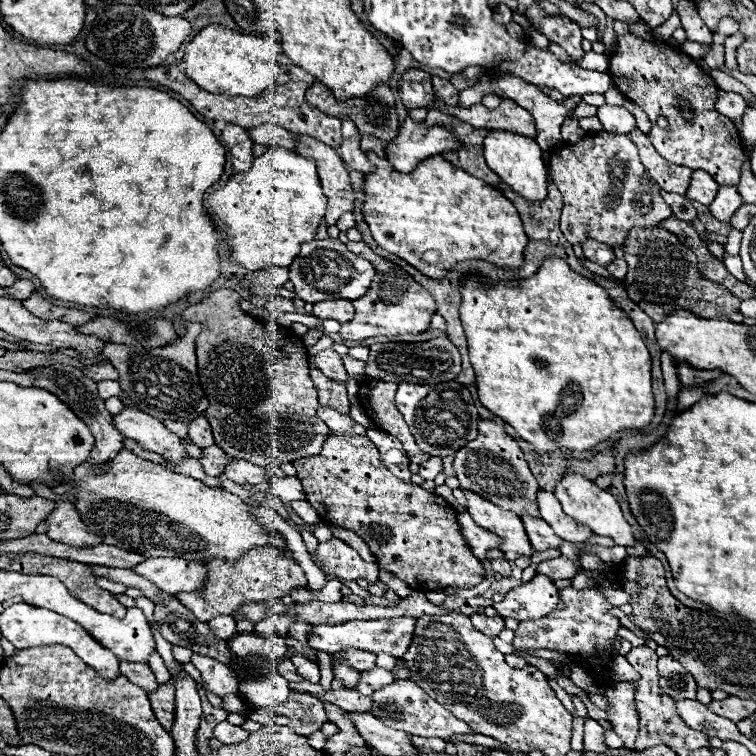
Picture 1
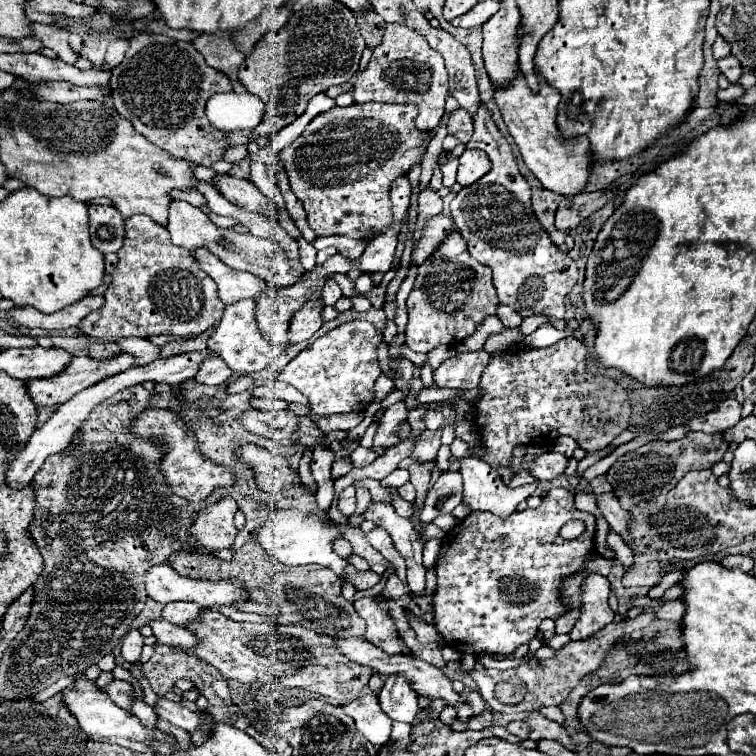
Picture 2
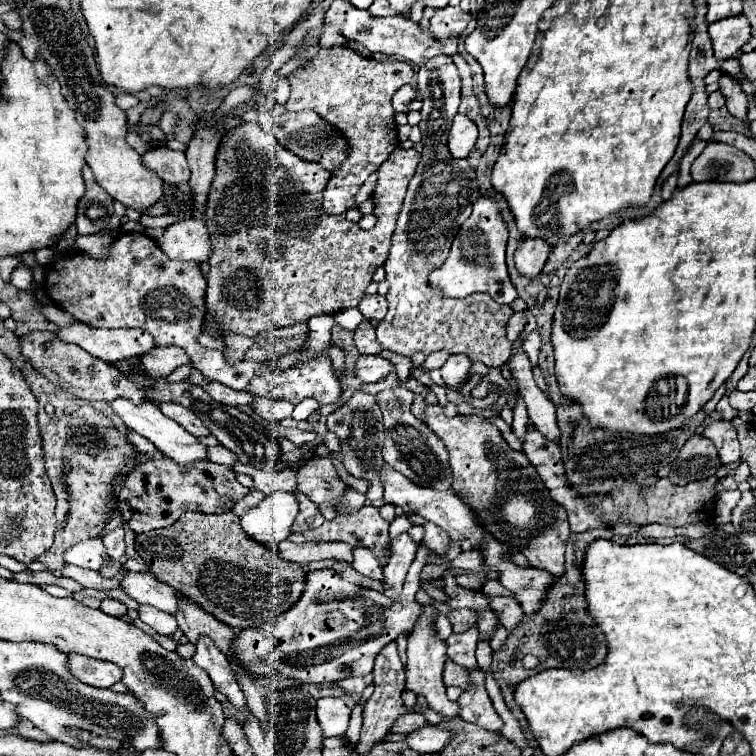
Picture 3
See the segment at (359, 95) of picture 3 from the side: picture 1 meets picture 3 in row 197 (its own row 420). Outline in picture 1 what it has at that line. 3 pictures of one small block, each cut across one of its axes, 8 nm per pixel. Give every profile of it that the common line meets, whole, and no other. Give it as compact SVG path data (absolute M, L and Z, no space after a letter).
M320 406L318 416L328 424L328 428L334 434L342 434L342 432L350 432L350 434L358 434L358 436L366 434L366 428L362 424L354 422L348 414L340 414L338 410L334 410L330 406Z

